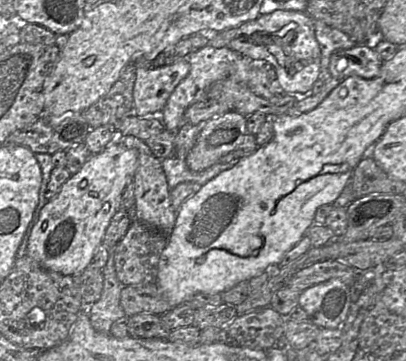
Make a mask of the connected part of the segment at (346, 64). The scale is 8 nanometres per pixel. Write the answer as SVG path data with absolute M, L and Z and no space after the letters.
M358 44L331 55L330 75L340 83L348 77L373 79L379 75L382 63L374 48Z

